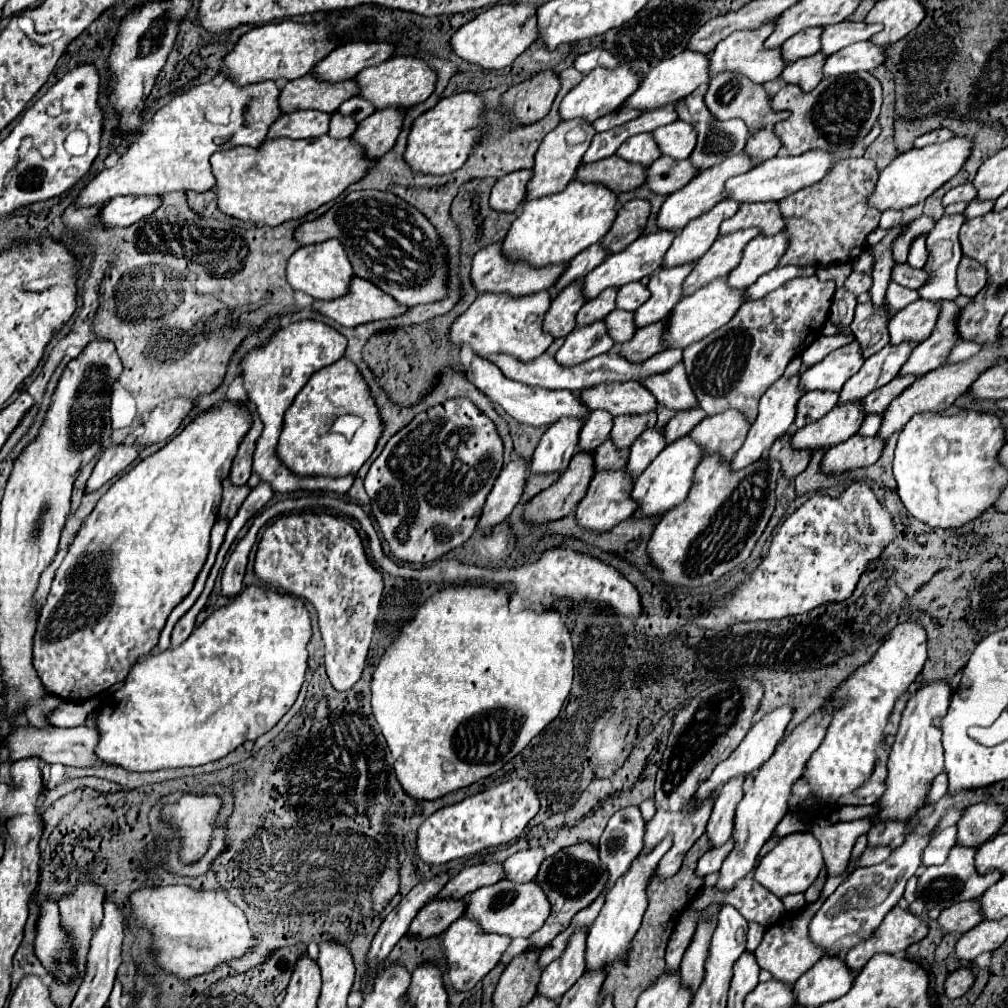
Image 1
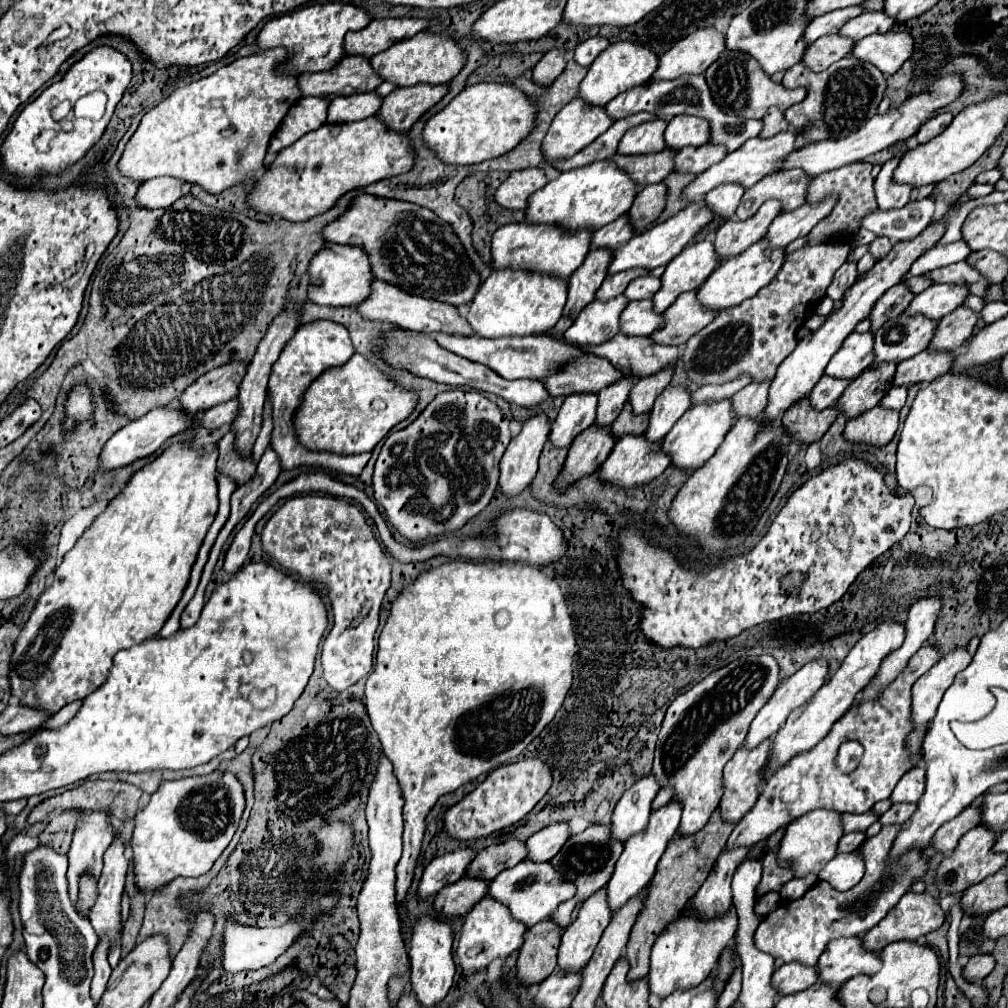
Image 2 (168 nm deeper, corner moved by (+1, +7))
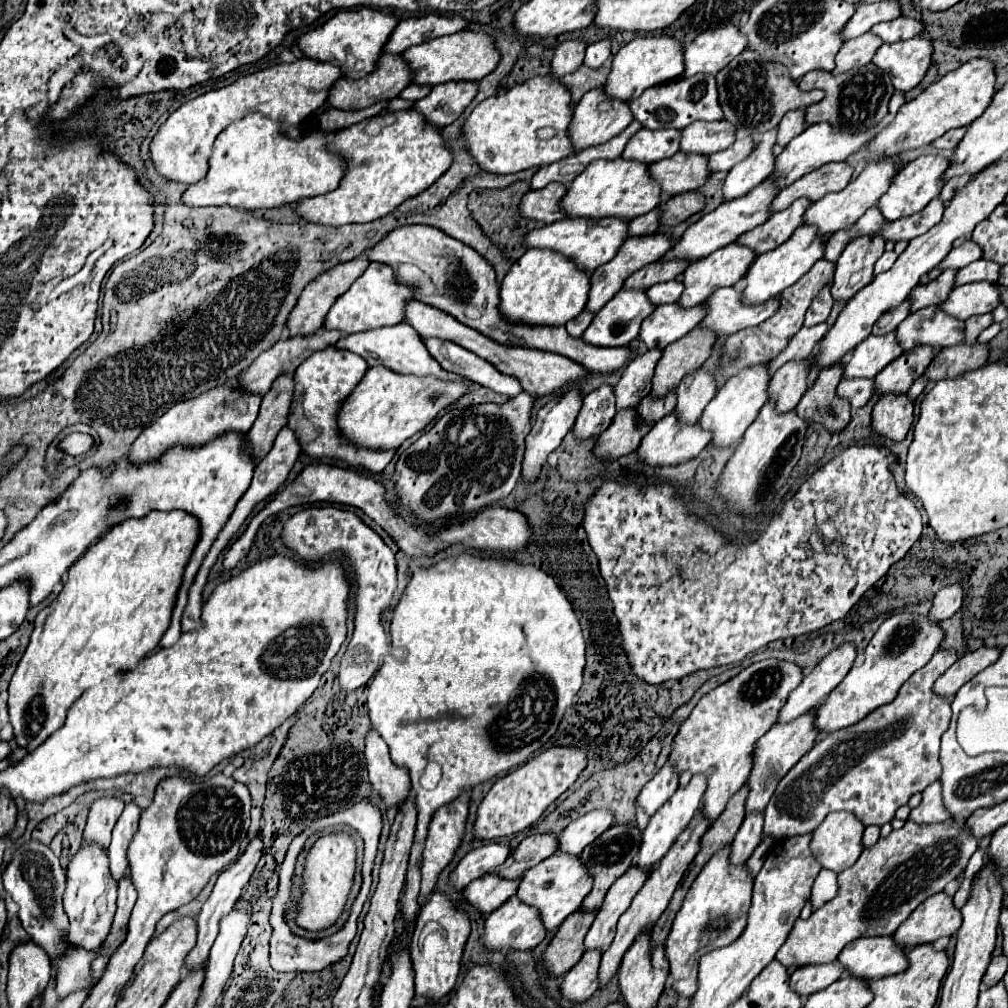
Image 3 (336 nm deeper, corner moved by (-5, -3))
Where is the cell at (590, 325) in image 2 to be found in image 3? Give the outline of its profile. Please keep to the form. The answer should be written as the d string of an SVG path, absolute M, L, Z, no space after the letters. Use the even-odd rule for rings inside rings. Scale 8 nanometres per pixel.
M621 289L591 321L587 331L583 333L583 341L599 345L599 347L623 347L629 345L637 335L643 319L651 315L655 305L647 299L645 289Z

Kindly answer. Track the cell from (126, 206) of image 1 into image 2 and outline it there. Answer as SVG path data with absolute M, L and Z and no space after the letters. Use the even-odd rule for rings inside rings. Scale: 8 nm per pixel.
M157 177L143 181L135 193L137 205L145 209L169 207L183 195L183 181L173 177Z

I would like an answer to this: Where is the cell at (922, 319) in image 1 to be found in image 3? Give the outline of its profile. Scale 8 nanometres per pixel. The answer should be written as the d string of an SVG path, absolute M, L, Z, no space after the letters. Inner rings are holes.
M975 281L975 283L955 287L949 299L941 303L941 309L947 311L951 317L965 321L973 315L991 313L999 303L1001 303L1001 295L997 283Z

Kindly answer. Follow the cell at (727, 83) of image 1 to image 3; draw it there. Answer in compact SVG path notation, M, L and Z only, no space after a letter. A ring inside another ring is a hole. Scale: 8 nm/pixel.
M745 49L737 59L733 59L723 71L717 73L719 85L719 105L725 113L725 119L737 127L739 135L763 135L769 129L775 129L783 115L791 109L805 109L823 99L823 91L801 91L791 79L789 71L779 65L759 57L759 53Z

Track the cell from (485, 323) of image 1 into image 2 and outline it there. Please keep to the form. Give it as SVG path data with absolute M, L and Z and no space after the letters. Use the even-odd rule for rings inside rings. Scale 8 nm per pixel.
M501 269L485 279L467 311L467 321L475 335L481 337L525 337L541 335L555 327L567 299L567 281L559 277L545 277L539 273L523 273Z

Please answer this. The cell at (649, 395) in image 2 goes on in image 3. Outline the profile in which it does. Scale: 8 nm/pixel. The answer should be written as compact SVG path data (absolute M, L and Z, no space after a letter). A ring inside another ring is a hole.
M695 327L693 331L689 331L689 335L683 335L679 341L663 349L663 357L659 359L655 369L651 395L665 395L673 387L677 387L683 375L699 369L709 359L715 341L717 335L703 331L703 327Z

